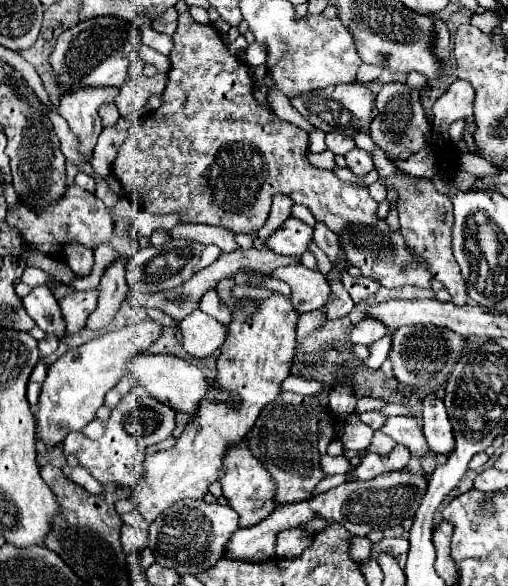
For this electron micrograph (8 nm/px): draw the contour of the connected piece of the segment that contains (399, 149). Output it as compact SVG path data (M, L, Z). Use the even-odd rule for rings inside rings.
M386 83L376 95L378 115L370 123L372 141L396 159L408 159L412 153L422 151L430 139L430 123L420 103L420 91L406 83Z

